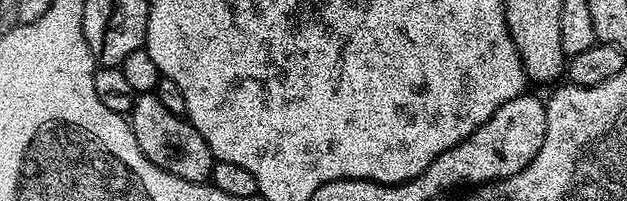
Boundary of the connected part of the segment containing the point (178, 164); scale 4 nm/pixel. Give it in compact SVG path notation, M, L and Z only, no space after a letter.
M155 92L137 96L130 120L134 139L138 139L138 147L142 147L142 155L146 155L150 163L190 183L203 185L211 178L214 158L210 147L206 147L206 139L202 139L202 135L198 135L198 131L184 117L176 117L174 111L162 107Z

